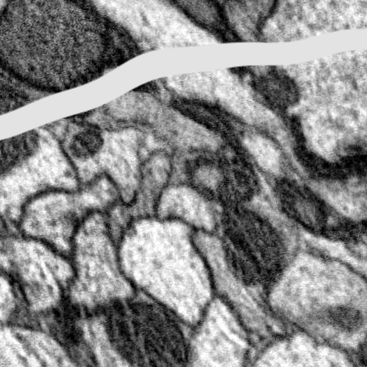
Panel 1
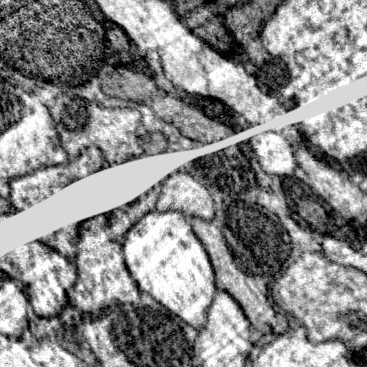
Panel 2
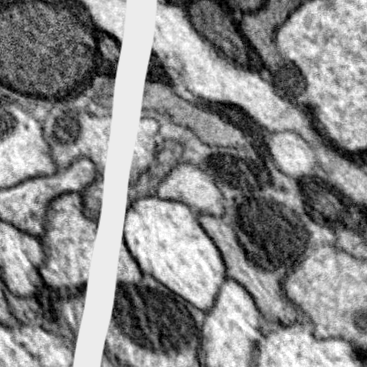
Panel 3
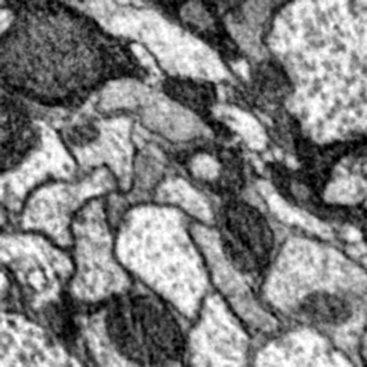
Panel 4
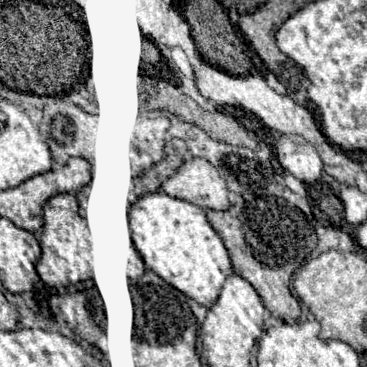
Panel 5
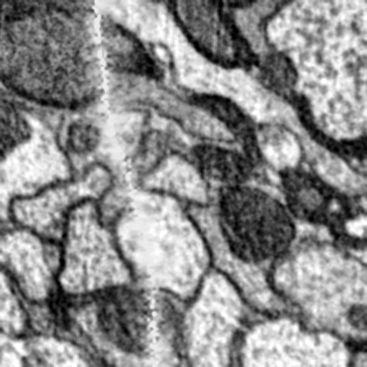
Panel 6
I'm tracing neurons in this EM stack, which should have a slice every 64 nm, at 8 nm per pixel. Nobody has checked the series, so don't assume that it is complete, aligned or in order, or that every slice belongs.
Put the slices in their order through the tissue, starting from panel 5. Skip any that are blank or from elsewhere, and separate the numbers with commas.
5, 6, 3, 2, 1, 4

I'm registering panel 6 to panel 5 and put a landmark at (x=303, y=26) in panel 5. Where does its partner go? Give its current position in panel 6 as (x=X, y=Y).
(x=290, y=19)

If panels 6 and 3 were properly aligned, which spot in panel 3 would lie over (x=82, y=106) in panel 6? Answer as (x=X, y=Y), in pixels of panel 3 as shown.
(x=66, y=98)

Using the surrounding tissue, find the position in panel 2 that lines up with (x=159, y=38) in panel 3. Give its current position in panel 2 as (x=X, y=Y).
(x=142, y=30)

